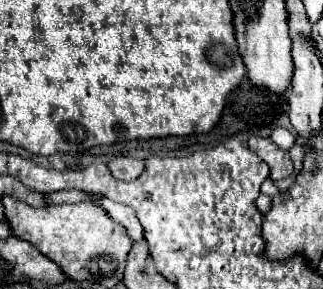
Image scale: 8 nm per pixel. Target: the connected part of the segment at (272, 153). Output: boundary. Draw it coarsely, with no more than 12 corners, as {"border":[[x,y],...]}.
{"border":[[251,136],[249,150],[271,168],[269,178],[281,180],[293,172],[287,150],[267,138]]}

